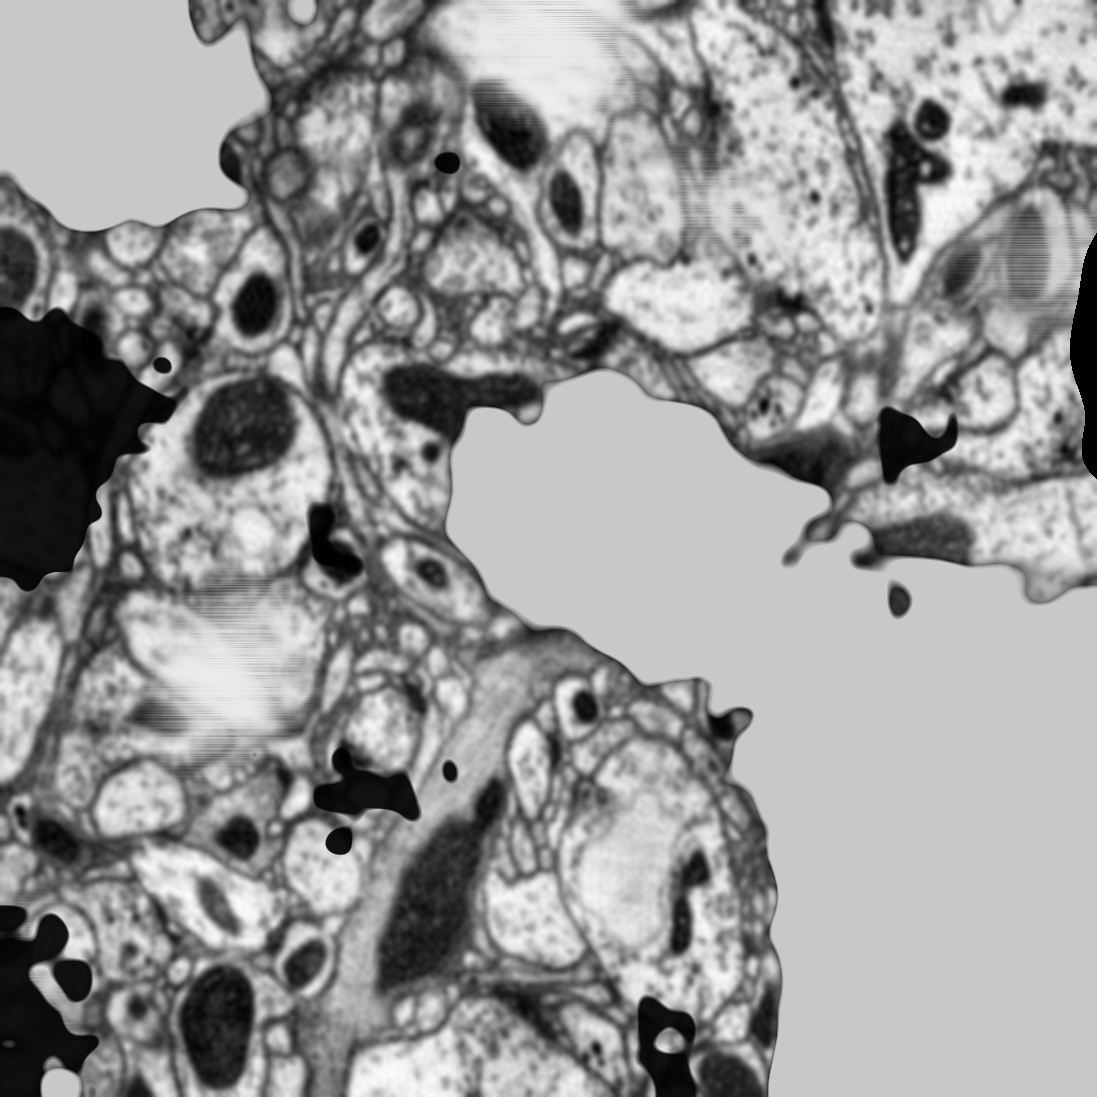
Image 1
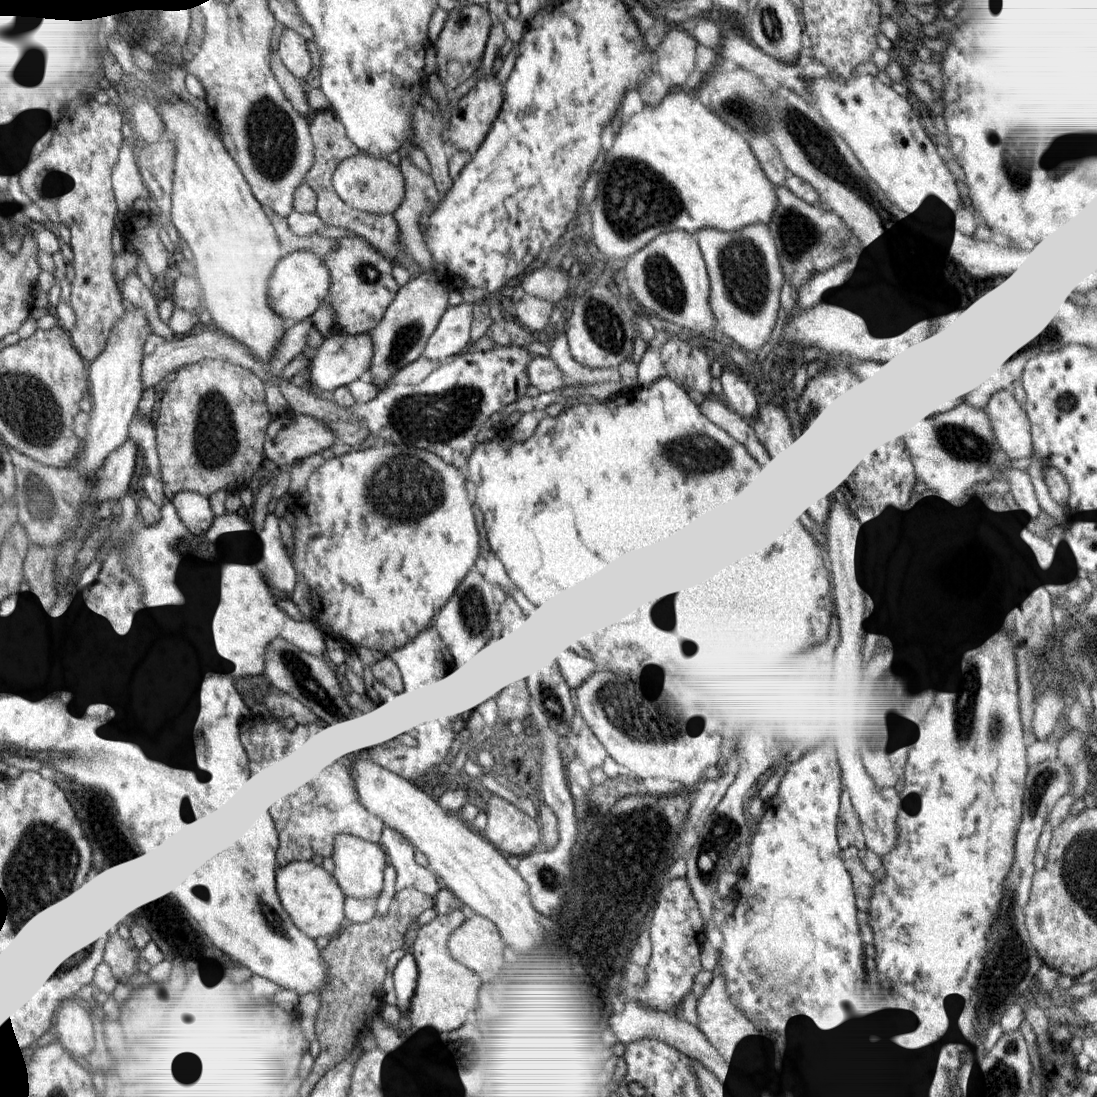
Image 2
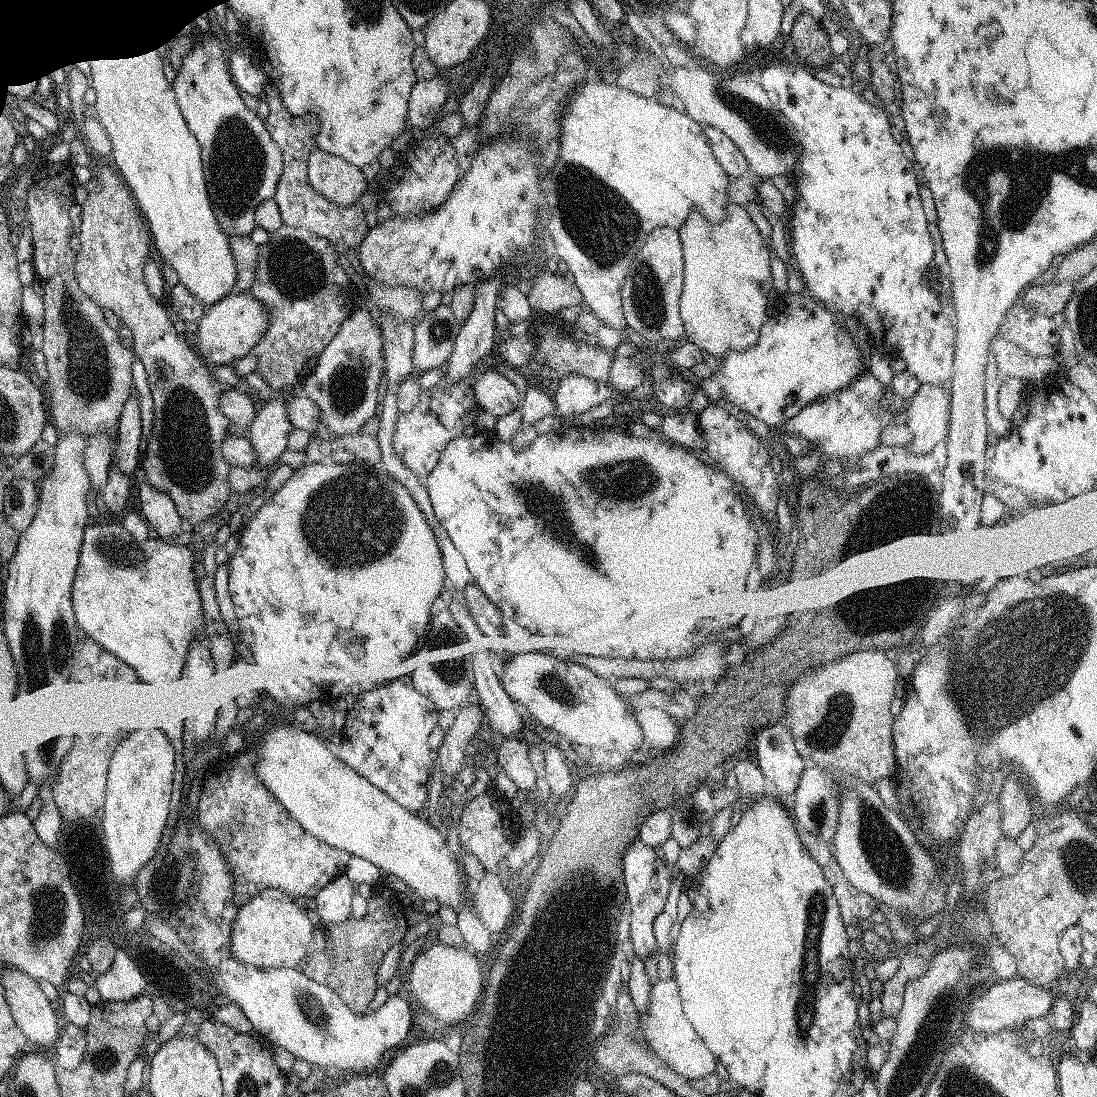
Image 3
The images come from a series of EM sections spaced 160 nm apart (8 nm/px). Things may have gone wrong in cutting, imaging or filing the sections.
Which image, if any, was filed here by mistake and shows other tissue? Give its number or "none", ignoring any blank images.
none

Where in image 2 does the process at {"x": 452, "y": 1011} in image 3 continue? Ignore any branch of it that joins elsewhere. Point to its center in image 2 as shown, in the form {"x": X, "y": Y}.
{"x": 478, "y": 945}

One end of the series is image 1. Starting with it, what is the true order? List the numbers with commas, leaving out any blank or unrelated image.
1, 3, 2

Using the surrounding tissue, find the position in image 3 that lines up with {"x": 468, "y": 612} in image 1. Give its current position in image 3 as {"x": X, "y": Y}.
{"x": 568, "y": 709}

